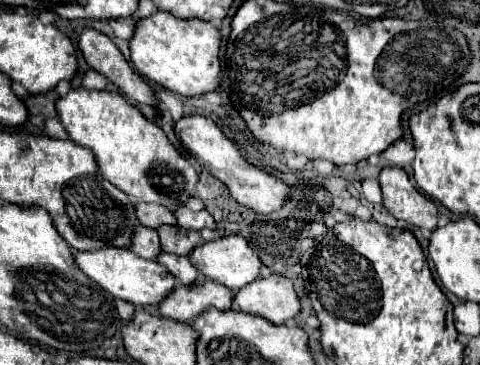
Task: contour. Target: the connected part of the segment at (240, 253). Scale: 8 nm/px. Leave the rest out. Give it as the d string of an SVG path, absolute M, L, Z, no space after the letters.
M229 235L229 237L221 237L221 239L215 239L215 241L203 243L199 249L195 249L191 253L191 261L197 265L197 269L203 277L217 281L217 283L221 283L221 285L225 285L233 291L239 291L247 283L259 279L261 267L263 267L257 251L241 235Z

